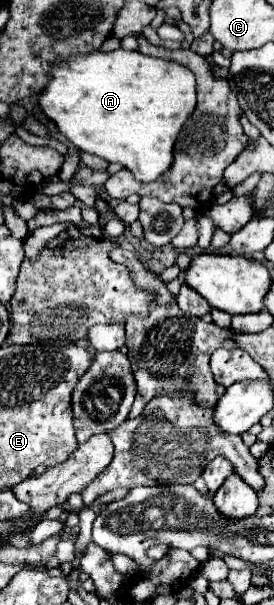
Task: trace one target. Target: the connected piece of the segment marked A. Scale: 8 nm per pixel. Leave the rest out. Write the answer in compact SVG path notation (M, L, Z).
M112 50L112 52L94 52L92 56L80 56L80 60L72 60L72 64L60 64L60 68L56 68L56 72L52 72L52 80L48 82L48 86L42 90L40 98L38 98L44 114L54 120L58 124L58 130L72 142L74 148L96 154L108 162L116 162L120 166L124 166L126 170L132 172L134 180L146 184L146 182L154 182L158 180L164 172L168 172L174 164L174 144L184 128L184 122L188 120L188 116L194 112L196 108L196 82L194 82L194 74L188 72L188 68L184 68L182 64L174 62L174 60L164 60L164 58L152 58L152 56L144 56L136 50Z

